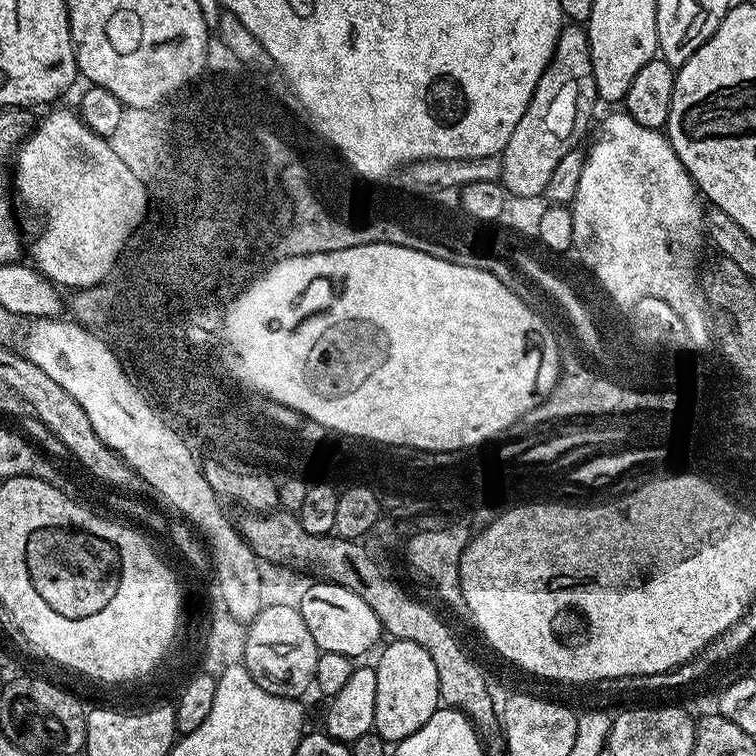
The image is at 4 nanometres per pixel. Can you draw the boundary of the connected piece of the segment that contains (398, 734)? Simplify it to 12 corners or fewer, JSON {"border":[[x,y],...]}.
{"border":[[392,640],[374,664],[374,731],[414,734],[441,707],[438,666]]}

